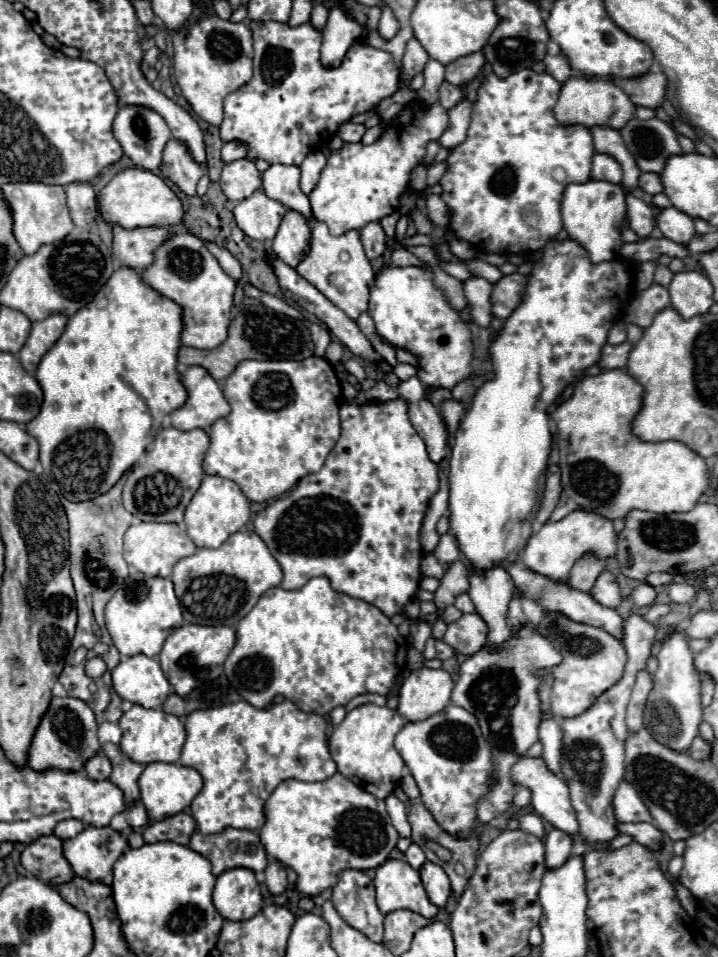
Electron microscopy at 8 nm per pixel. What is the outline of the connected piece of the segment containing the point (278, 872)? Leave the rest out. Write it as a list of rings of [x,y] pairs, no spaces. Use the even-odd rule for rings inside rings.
[[[274,858],[268,862],[268,866],[264,870],[264,878],[266,878],[264,882],[266,882],[266,886],[268,886],[268,890],[272,894],[282,894],[286,890],[286,886],[288,886],[286,868],[284,868],[282,862],[278,862]]]

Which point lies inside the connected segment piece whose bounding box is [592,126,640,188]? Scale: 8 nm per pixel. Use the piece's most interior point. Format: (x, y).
(606, 139)

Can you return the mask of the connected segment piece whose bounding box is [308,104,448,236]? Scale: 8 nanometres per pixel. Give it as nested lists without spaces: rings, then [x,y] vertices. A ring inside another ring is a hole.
[[[440,104],[428,108],[410,106],[400,114],[398,126],[388,126],[386,132],[370,146],[344,144],[340,152],[328,156],[320,182],[310,192],[312,216],[328,224],[330,234],[340,236],[348,230],[360,230],[368,222],[378,222],[382,216],[398,208],[398,200],[408,186],[410,170],[422,162],[428,140],[438,140],[448,124],[446,110]]]

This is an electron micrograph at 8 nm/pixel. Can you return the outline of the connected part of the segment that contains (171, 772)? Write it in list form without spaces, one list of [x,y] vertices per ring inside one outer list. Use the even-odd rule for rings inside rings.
[[[152,762],[144,768],[138,786],[140,786],[140,796],[142,802],[148,810],[150,820],[164,820],[166,816],[174,816],[182,810],[186,810],[194,796],[202,790],[202,776],[198,770],[182,764],[166,764],[166,762]]]

